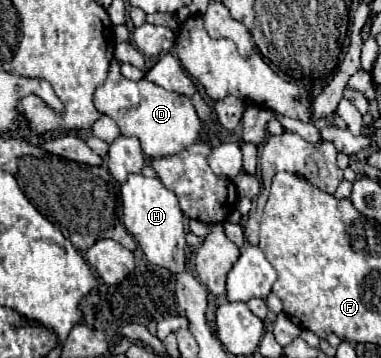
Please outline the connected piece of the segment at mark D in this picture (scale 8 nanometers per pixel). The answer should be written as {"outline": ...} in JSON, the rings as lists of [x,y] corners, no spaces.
{"outline":[[[112,60],[106,82],[94,92],[94,106],[100,114],[114,118],[124,136],[136,136],[144,154],[150,158],[180,154],[186,146],[192,146],[198,140],[202,130],[202,120],[188,96],[168,92],[144,78],[138,82],[124,78],[118,60]]]}

